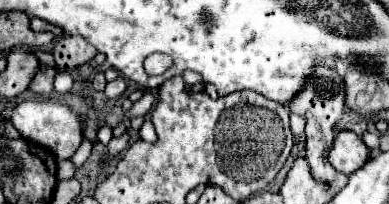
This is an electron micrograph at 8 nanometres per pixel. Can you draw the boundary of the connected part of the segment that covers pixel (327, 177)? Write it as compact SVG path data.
M318 65L314 81L316 83L308 83L304 87L304 91L294 97L294 101L290 103L290 109L292 109L292 113L298 113L306 119L306 161L310 163L314 179L332 187L332 183L336 179L336 169L328 163L326 153L332 147L334 125L338 123L338 119L344 113L344 83L342 83L338 71L328 65Z

